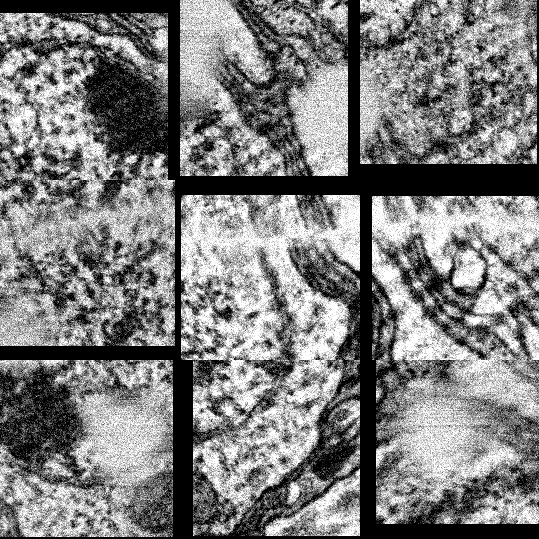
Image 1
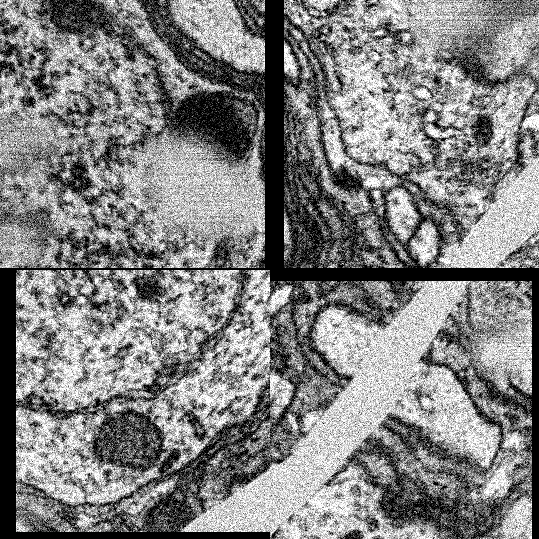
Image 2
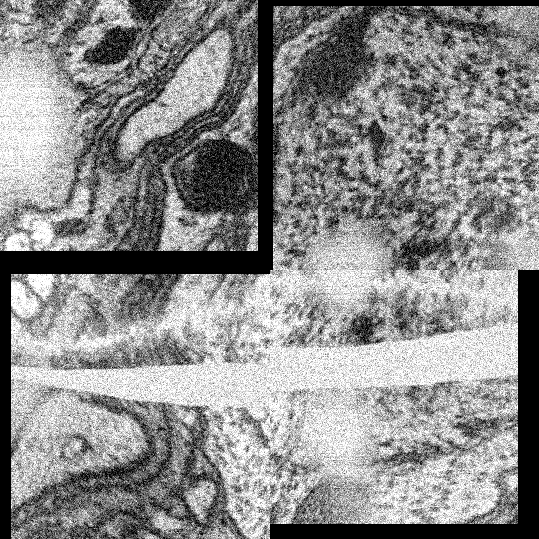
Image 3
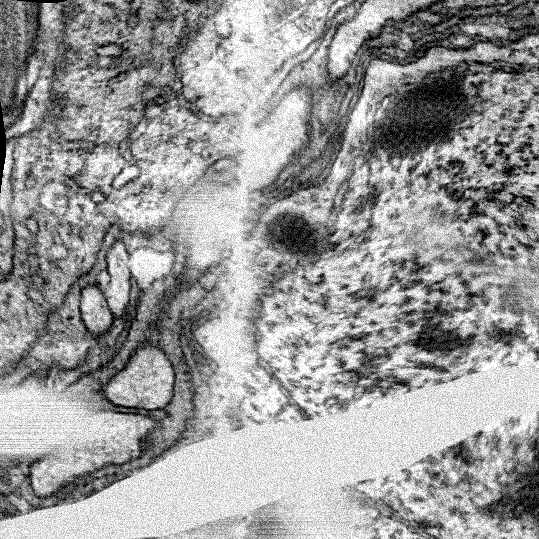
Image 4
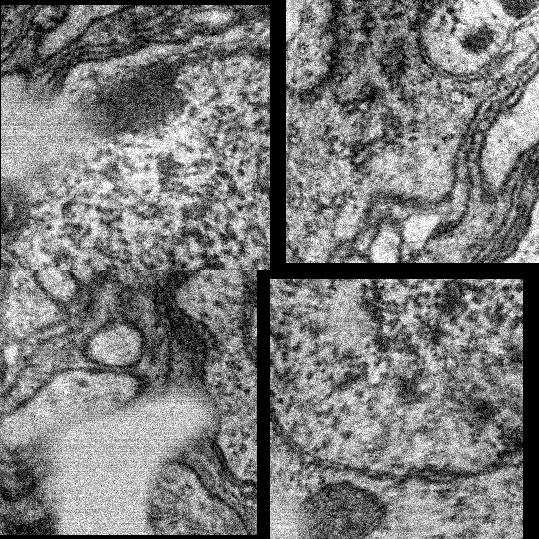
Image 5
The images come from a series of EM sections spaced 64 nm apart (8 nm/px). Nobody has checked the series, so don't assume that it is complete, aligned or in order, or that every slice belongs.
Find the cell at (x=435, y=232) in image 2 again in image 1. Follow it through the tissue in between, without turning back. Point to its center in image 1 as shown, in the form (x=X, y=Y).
(x=467, y=277)

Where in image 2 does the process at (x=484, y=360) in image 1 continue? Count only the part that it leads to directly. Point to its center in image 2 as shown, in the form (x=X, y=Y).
(x=429, y=397)

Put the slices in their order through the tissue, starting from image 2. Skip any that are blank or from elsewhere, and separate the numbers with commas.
2, 3, 5, 4, 1

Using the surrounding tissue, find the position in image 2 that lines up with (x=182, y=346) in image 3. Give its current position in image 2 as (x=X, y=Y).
(x=297, y=255)

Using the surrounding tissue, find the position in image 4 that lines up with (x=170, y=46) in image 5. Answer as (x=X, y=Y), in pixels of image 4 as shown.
(x=459, y=54)

